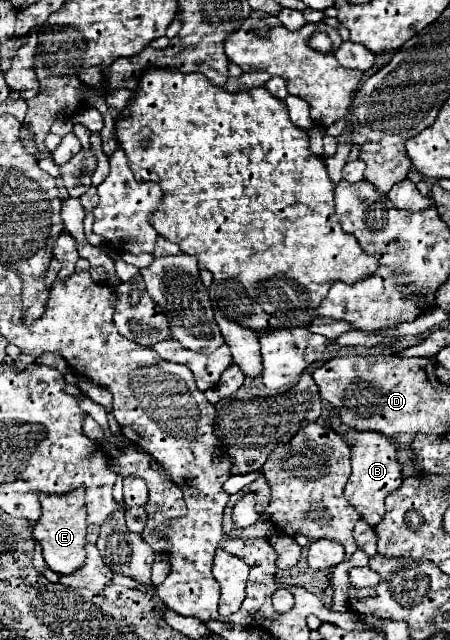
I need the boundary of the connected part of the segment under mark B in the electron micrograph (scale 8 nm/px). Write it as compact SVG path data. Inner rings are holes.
M353 428L345 434L351 444L351 464L353 472L345 486L345 498L355 506L355 510L369 524L379 524L385 516L385 498L389 492L401 486L403 474L397 460L397 444L391 438L379 436L377 432L355 432ZM365 452L365 454L363 454Z

